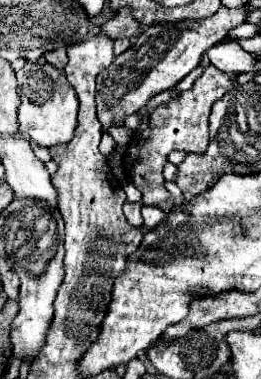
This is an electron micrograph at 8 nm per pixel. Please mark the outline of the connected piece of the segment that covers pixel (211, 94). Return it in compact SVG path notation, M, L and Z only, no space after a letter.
M213 64L205 66L201 76L195 80L193 88L171 98L165 104L159 104L153 114L149 116L149 126L143 132L135 132L129 146L127 154L123 158L123 166L127 172L127 178L141 190L143 194L143 204L147 206L161 206L167 202L171 196L165 188L165 178L163 178L163 166L167 162L169 152L173 150L183 150L183 152L195 152L201 154L207 150L209 144L209 112L213 102L223 98L227 90L233 90L237 86L237 76L235 72L223 72L215 68Z

